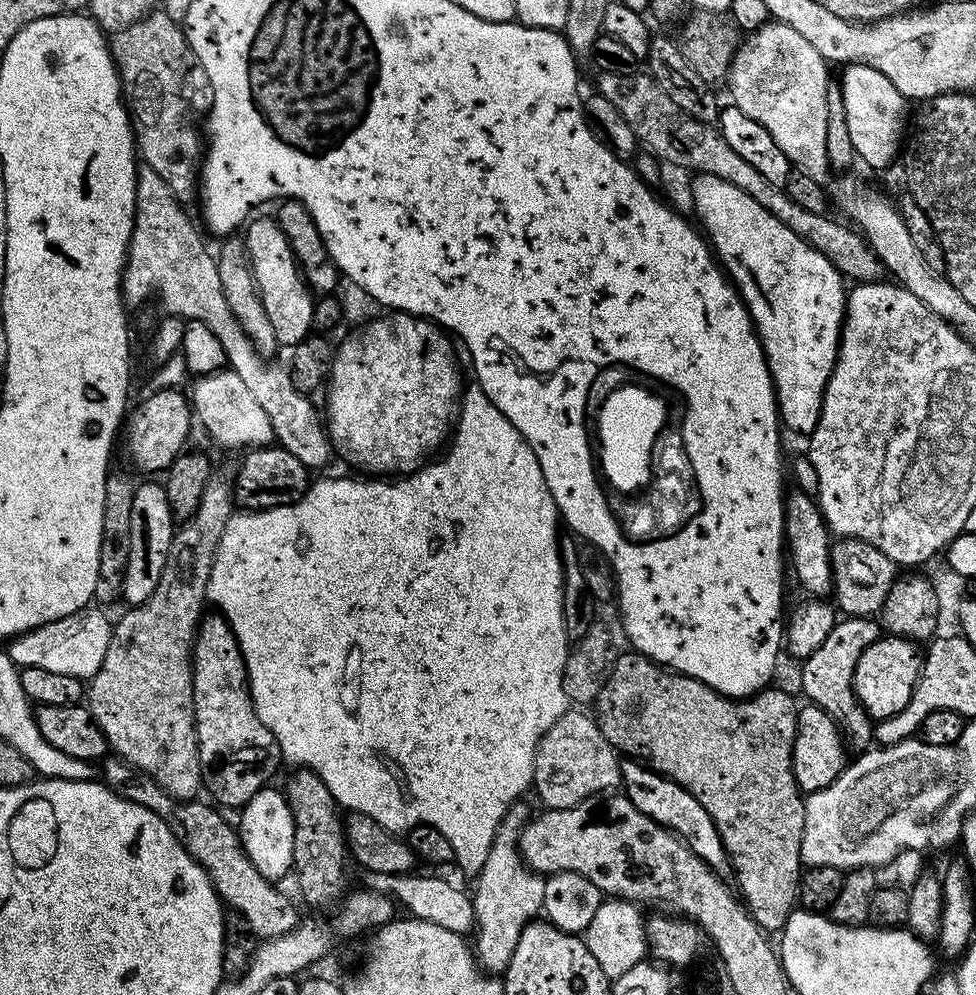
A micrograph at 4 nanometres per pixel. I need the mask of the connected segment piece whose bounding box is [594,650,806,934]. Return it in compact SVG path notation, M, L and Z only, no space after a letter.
M631 650L621 651L616 657L616 665L606 682L602 686L602 694L594 701L594 719L596 725L602 730L606 742L616 749L617 753L623 754L628 758L639 758L648 767L654 769L658 774L662 774L667 780L678 782L682 790L694 794L698 798L702 810L710 814L714 826L724 843L724 849L728 855L728 863L731 871L736 872L736 884L739 895L746 905L749 914L752 915L752 921L763 928L765 933L776 934L781 931L787 921L787 916L794 909L798 900L800 890L800 878L802 875L802 834L804 833L804 802L805 793L801 792L798 782L794 778L792 769L792 755L794 754L794 738L796 737L796 727L798 726L798 703L788 692L783 692L780 688L765 686L759 692L747 697L736 698L723 696L722 693L714 691L710 686L706 686L701 680L696 680L693 676L683 676L681 672L674 672L670 668L656 664L646 656L640 655L639 652Z

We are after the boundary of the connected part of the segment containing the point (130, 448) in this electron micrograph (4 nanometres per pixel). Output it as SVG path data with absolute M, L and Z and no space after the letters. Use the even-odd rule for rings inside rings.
M180 388L158 389L149 393L136 409L131 409L122 428L122 444L124 440L124 448L128 451L129 458L138 467L146 472L164 474L174 458L178 458L185 451L187 444L184 443L192 432L192 424L194 426L193 406Z

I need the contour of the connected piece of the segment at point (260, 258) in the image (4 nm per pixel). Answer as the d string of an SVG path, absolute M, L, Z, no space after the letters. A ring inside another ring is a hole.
M271 215L255 220L247 225L248 233L243 233L242 239L252 263L262 306L266 306L266 315L274 325L274 334L280 339L281 345L291 346L305 340L313 331L314 296L296 266L296 256L280 225Z

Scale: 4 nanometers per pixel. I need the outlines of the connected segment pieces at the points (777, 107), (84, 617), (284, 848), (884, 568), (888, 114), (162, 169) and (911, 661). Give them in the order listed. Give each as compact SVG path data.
M769 22L763 24L757 32L751 33L747 37L748 44L741 43L733 54L732 65L728 67L726 77L726 85L732 91L731 103L738 109L742 110L742 114L746 114L746 118L754 118L754 122L758 122L758 126L762 126L766 130L766 134L770 134L770 138L774 138L774 142L778 142L778 150L782 150L782 154L786 154L789 165L795 171L806 174L810 178L814 178L814 182L827 185L830 169L828 166L828 155L826 154L826 90L830 83L828 71L830 65L827 60L822 58L822 54L818 54L818 50L814 50L814 46L810 46L810 42L806 42L806 38L802 38L802 34L798 34L798 30L794 30L794 26L786 26L779 22Z
M89 606L13 637L6 648L9 658L20 668L38 666L38 670L50 670L50 674L70 674L70 678L91 681L106 658L112 637L112 624L99 610L99 607Z
M275 786L258 790L258 794L254 794L254 798L250 798L250 802L246 802L244 807L239 809L238 816L240 841L250 862L254 862L262 878L280 882L284 871L292 868L294 858L294 818L290 814L287 796Z
M837 539L832 546L832 586L834 604L845 617L875 617L880 607L886 602L886 594L890 594L892 584L898 579L898 565L882 550L873 544L861 540Z
M850 64L843 69L840 85L850 140L859 159L872 168L886 167L899 155L903 140L902 120L906 101L901 92L884 74L865 64Z
M153 10L143 20L126 26L126 30L113 32L110 36L110 51L112 60L116 63L116 72L120 76L120 86L124 97L124 106L132 119L132 135L136 138L136 151L139 159L154 174L159 174L162 182L170 186L174 198L188 206L198 196L198 181L202 163L202 136L196 133L196 128L188 124L188 108L180 97L184 88L184 75L188 72L190 49L188 39L184 36L183 27L168 12Z
M884 634L866 646L866 650L862 650L862 658L858 658L858 666L854 670L854 690L873 721L879 722L898 714L898 710L910 702L910 694L914 694L922 663L921 653L916 653L916 648L915 643Z

